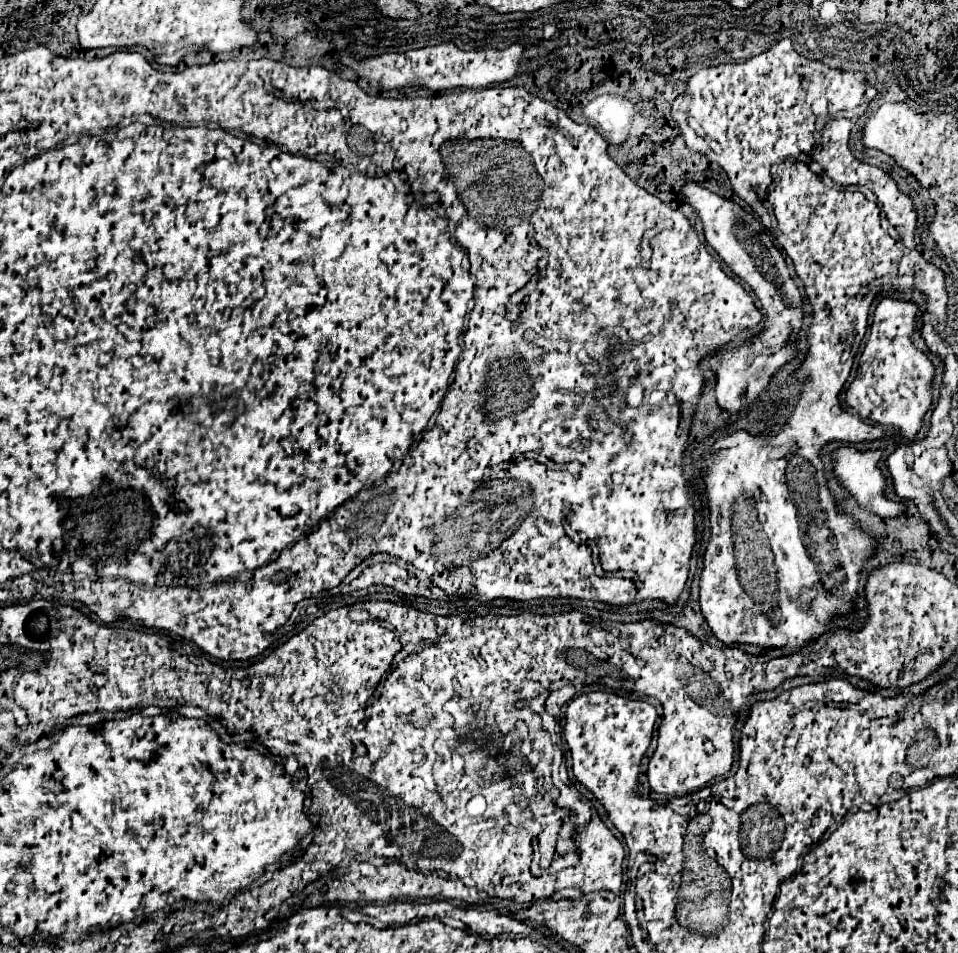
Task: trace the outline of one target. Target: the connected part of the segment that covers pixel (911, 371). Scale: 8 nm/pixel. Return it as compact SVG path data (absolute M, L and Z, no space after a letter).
M882 299L872 319L870 339L860 357L858 375L846 391L846 403L858 411L860 417L872 419L882 425L894 425L904 439L914 439L922 417L932 403L932 377L934 365L910 341L914 333L914 317L918 307L914 303Z

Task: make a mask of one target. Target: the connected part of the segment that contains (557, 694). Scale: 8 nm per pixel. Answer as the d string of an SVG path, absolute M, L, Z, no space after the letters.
M560 688L549 692L545 708L549 714L560 718L561 708L564 704L567 703L562 699L562 688Z

